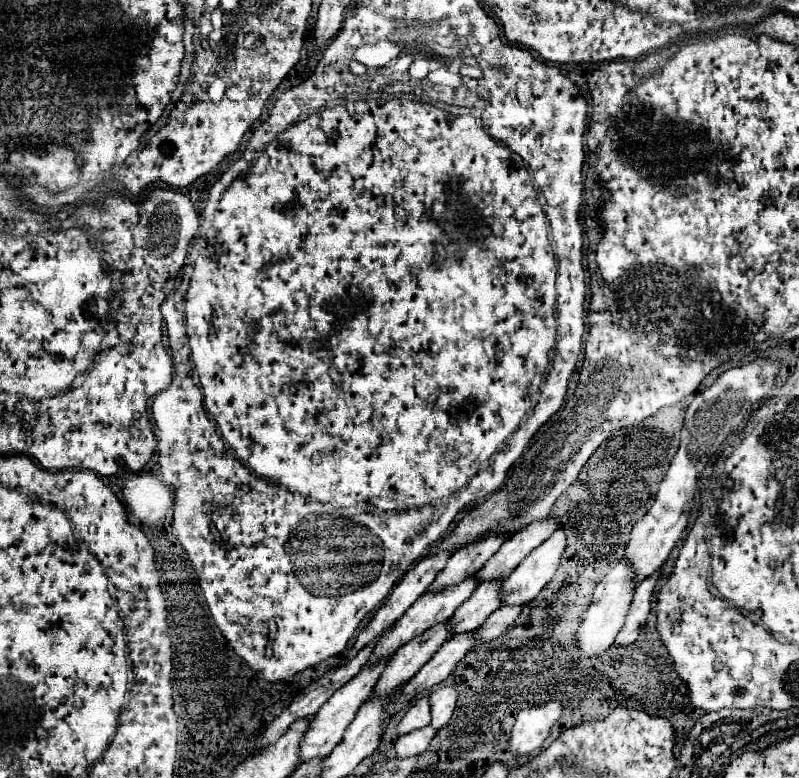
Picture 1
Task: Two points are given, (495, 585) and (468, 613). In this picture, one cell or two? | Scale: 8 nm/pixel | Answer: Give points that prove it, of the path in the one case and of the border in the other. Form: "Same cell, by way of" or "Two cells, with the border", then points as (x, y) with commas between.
Same cell, by way of (483, 600)

